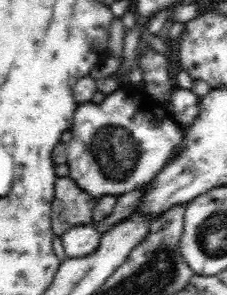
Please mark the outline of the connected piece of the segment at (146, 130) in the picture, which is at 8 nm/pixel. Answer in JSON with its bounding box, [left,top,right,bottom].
[66,84,184,200]

